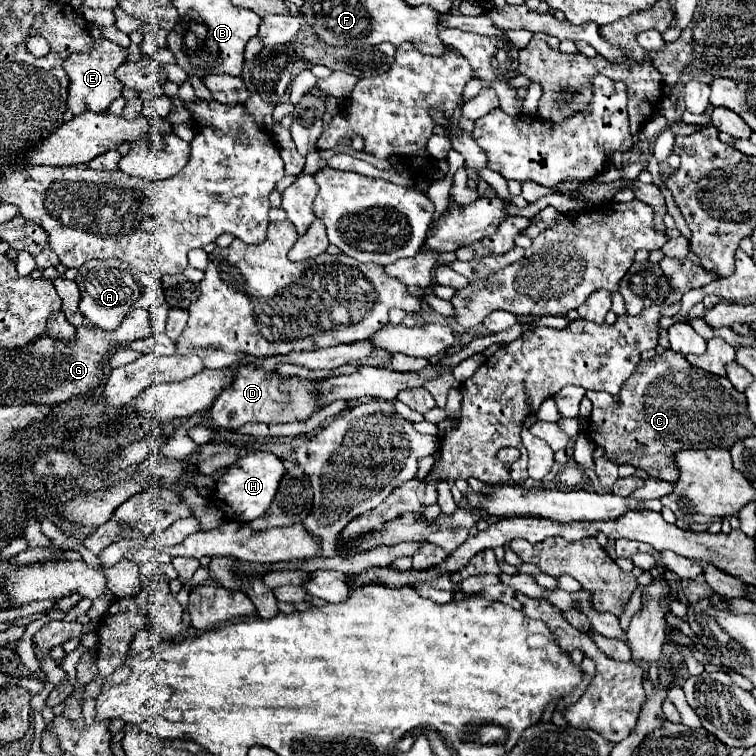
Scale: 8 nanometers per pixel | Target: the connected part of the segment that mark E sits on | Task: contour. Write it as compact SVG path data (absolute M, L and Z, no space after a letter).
M101 37L95 39L95 49L91 53L73 53L65 63L65 71L69 75L69 111L73 115L85 113L85 111L107 111L109 103L121 95L123 83L117 81L115 69L125 63L127 49L119 47L117 43Z

